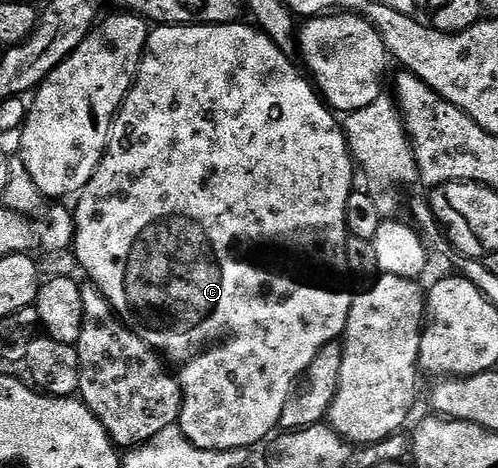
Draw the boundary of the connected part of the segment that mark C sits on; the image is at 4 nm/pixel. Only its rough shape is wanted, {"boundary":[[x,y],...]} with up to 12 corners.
{"boundary":[[164,24],[72,253],[217,452],[346,331],[356,165],[257,27]]}

